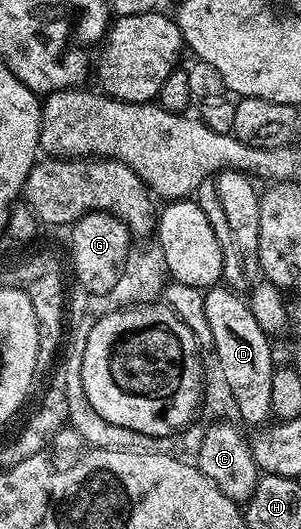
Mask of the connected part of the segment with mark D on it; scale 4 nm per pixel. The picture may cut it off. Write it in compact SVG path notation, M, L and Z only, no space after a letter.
M216 285L205 293L205 318L208 319L212 351L219 358L226 381L231 390L234 409L239 412L242 423L249 423L260 427L264 425L271 416L270 383L275 365L271 360L271 340L262 328L251 310L250 303L238 292L224 285Z

